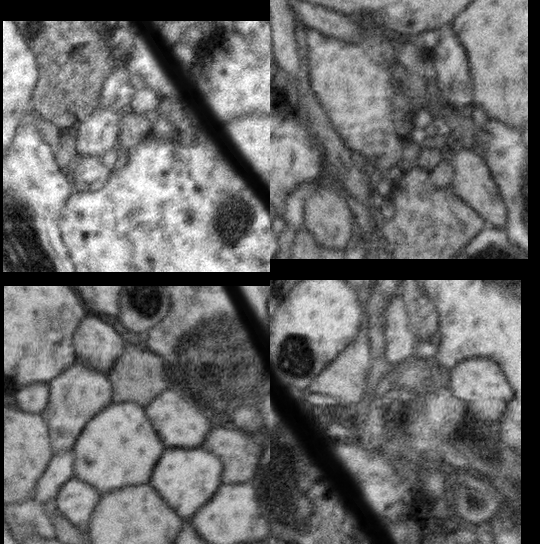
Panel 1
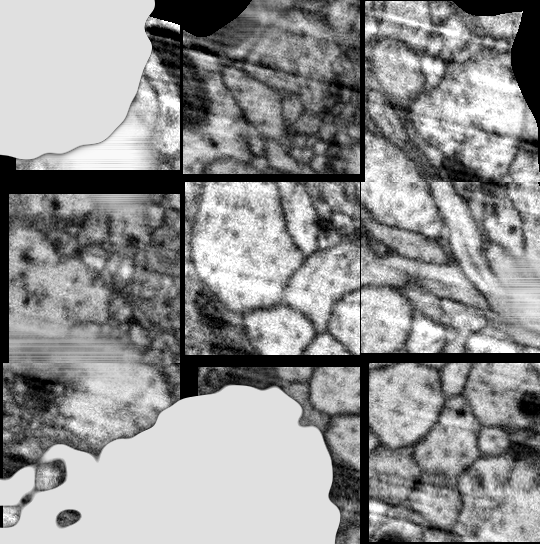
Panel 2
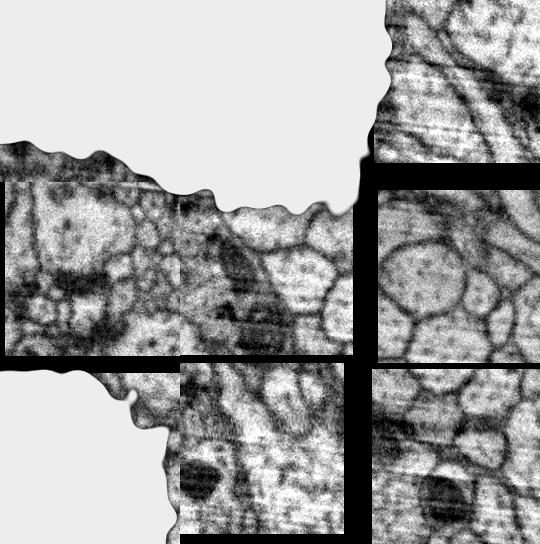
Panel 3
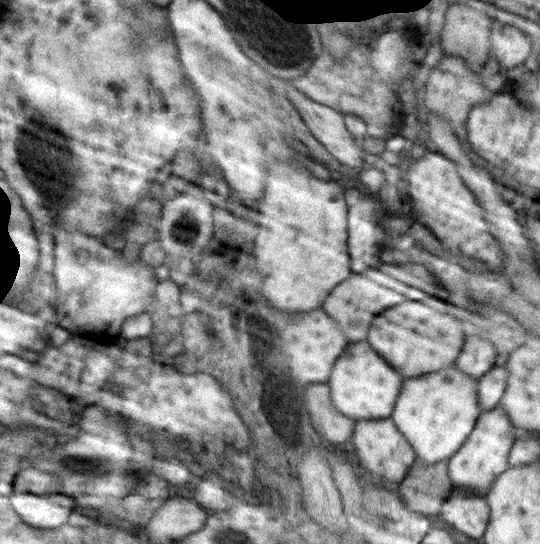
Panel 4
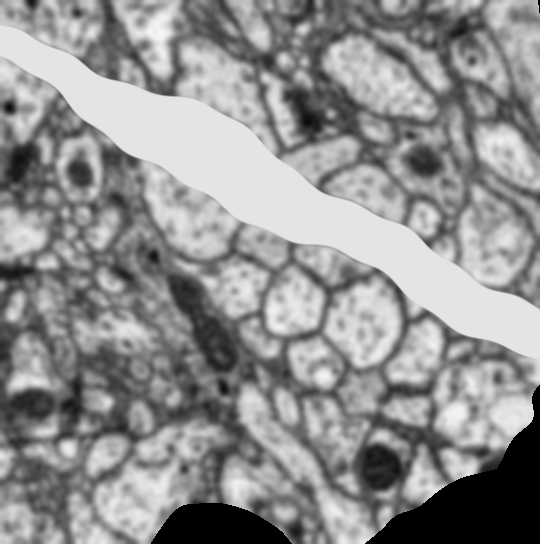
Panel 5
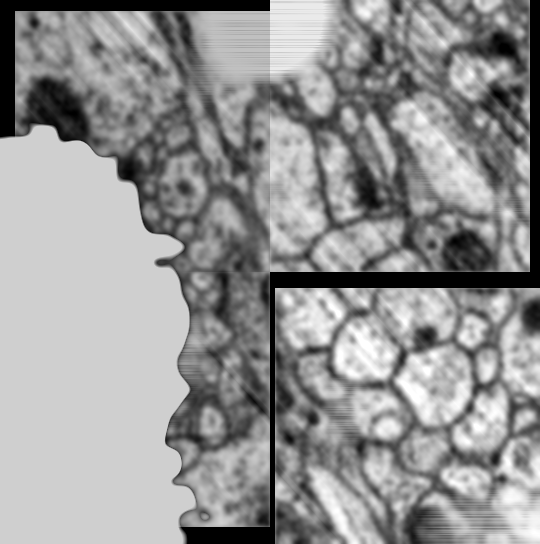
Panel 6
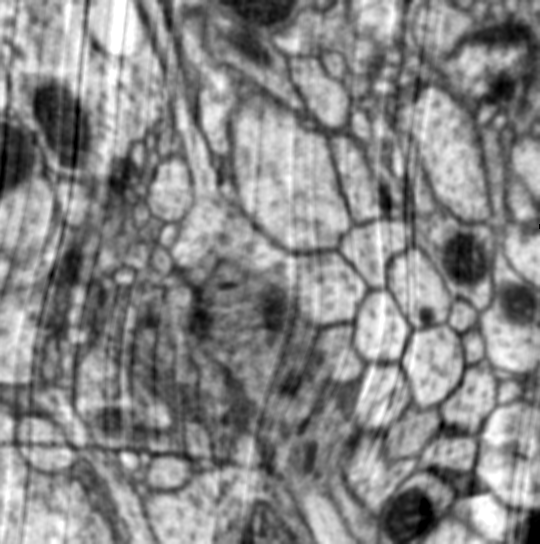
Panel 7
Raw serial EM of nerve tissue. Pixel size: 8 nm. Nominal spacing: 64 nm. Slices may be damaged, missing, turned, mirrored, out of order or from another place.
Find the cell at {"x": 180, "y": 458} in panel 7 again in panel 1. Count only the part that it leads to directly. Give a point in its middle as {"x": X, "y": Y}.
{"x": 343, "y": 378}

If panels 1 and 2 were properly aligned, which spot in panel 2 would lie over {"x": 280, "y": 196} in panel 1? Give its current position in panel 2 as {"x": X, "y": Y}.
{"x": 445, "y": 81}

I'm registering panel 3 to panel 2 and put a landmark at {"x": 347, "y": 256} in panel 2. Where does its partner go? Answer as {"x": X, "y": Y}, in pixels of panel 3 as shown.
{"x": 394, "y": 211}

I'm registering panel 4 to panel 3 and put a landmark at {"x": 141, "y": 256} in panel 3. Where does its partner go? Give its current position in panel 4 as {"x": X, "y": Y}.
{"x": 160, "y": 314}

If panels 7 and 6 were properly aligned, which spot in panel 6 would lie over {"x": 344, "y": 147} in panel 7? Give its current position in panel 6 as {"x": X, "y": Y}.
{"x": 332, "y": 143}

